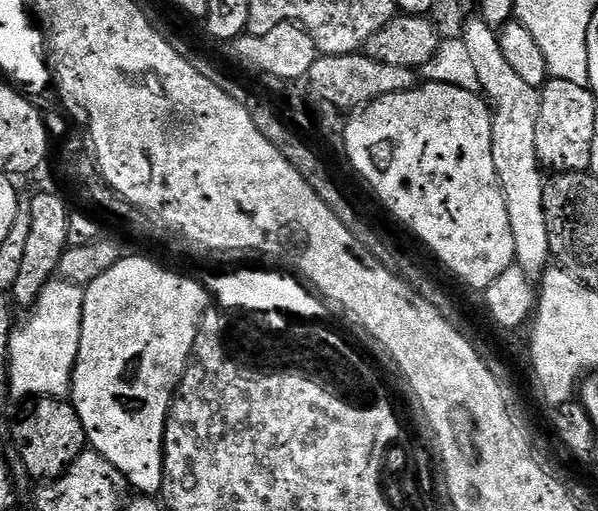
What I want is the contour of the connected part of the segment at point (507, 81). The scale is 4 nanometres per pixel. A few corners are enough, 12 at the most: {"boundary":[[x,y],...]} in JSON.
{"boundary":[[480,17],[461,39],[492,108],[492,161],[514,262],[552,263],[539,88],[508,65]]}

